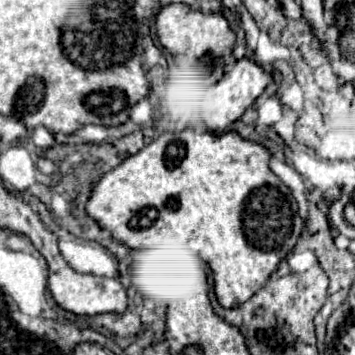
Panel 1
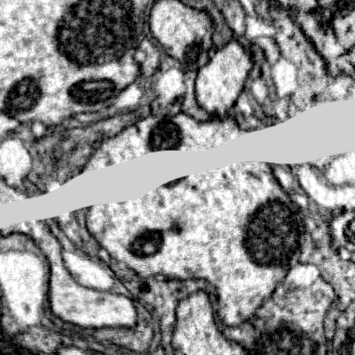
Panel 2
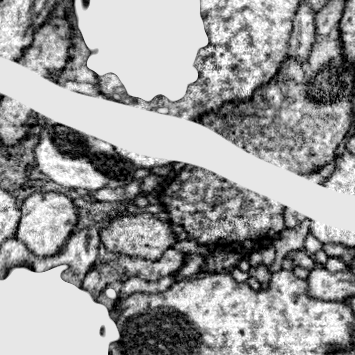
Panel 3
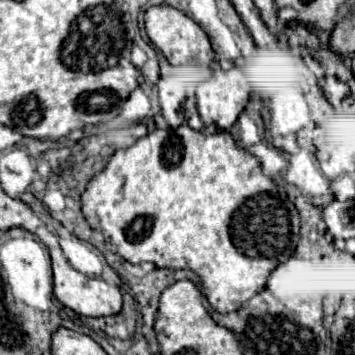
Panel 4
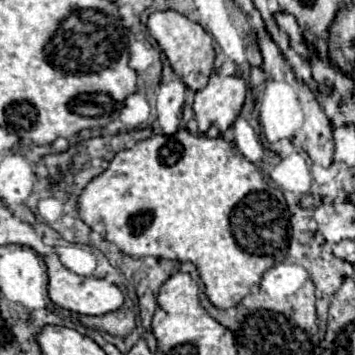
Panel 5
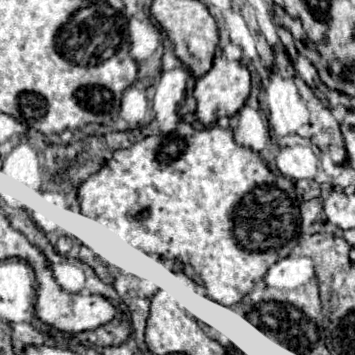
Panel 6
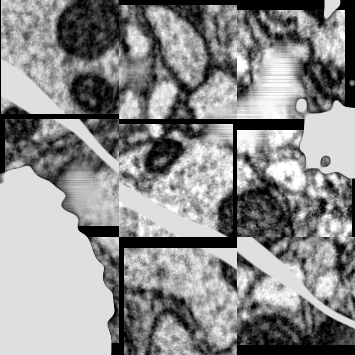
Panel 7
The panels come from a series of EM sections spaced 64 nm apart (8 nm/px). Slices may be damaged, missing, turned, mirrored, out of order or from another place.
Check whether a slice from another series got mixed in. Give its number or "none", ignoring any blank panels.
3

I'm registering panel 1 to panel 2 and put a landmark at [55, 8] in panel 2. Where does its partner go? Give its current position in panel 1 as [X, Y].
[57, 11]

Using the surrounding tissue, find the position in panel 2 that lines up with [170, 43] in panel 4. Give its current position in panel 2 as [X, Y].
[170, 38]

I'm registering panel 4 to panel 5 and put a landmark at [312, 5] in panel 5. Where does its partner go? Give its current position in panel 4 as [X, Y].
[317, 16]

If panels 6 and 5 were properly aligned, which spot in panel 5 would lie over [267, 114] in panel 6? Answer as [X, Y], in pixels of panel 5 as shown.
[258, 127]

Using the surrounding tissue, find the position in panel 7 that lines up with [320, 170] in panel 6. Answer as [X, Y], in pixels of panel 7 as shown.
[314, 183]

